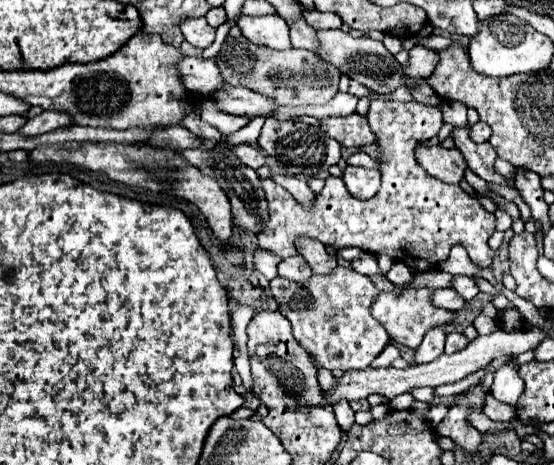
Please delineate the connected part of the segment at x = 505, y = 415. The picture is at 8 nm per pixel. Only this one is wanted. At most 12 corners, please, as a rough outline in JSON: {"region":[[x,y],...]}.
{"region":[[487,394],[483,412],[491,420],[513,420],[515,408]]}

